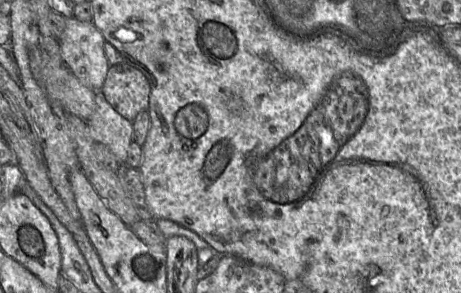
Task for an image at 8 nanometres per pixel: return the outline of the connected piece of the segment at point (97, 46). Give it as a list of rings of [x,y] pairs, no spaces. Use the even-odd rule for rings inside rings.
[[[73,16],[66,18],[66,25],[58,41],[60,56],[63,63],[85,86],[100,91],[110,64],[106,58],[104,45],[106,43],[102,33],[92,22],[82,22]]]

